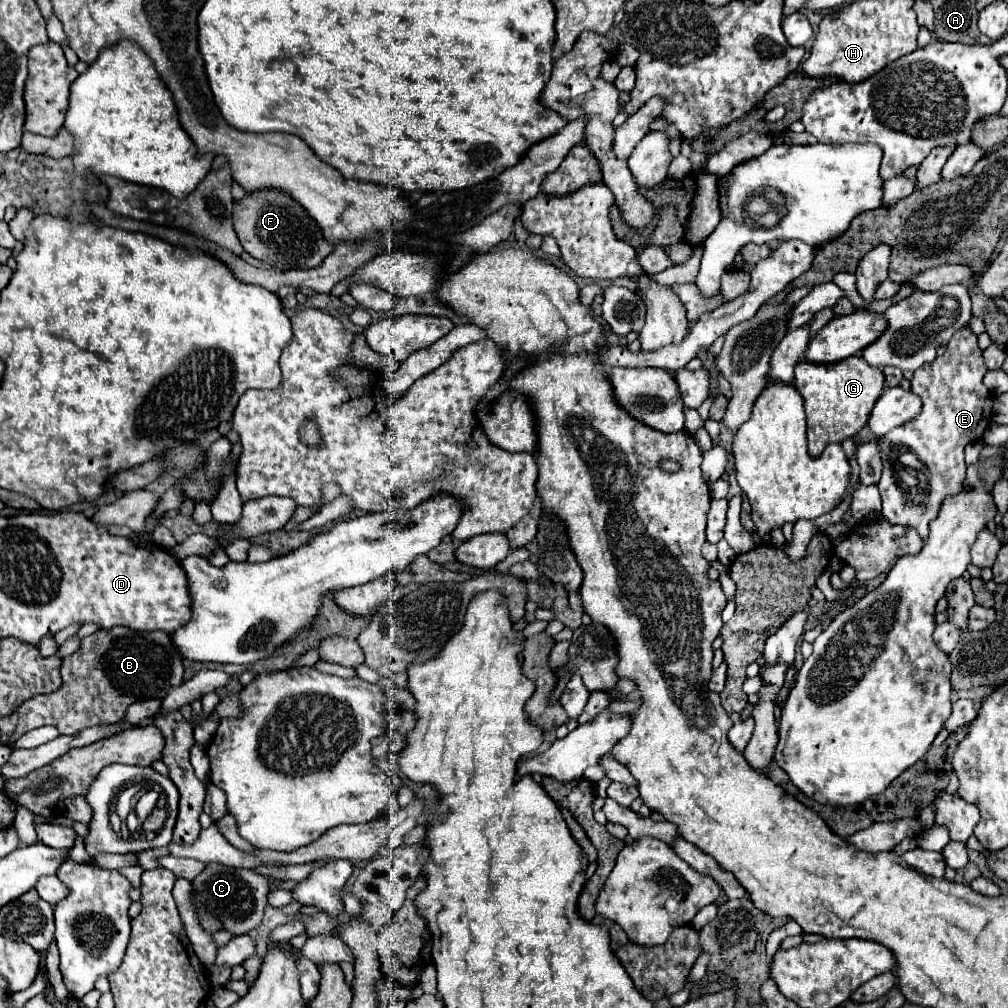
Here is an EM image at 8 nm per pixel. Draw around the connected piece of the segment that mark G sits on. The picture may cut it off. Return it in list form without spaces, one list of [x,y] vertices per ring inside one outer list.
[[[851,356],[835,364],[799,362],[795,366],[795,388],[805,402],[809,456],[819,458],[829,444],[853,438],[867,424],[873,404],[885,390],[885,376],[869,366],[863,356]]]

